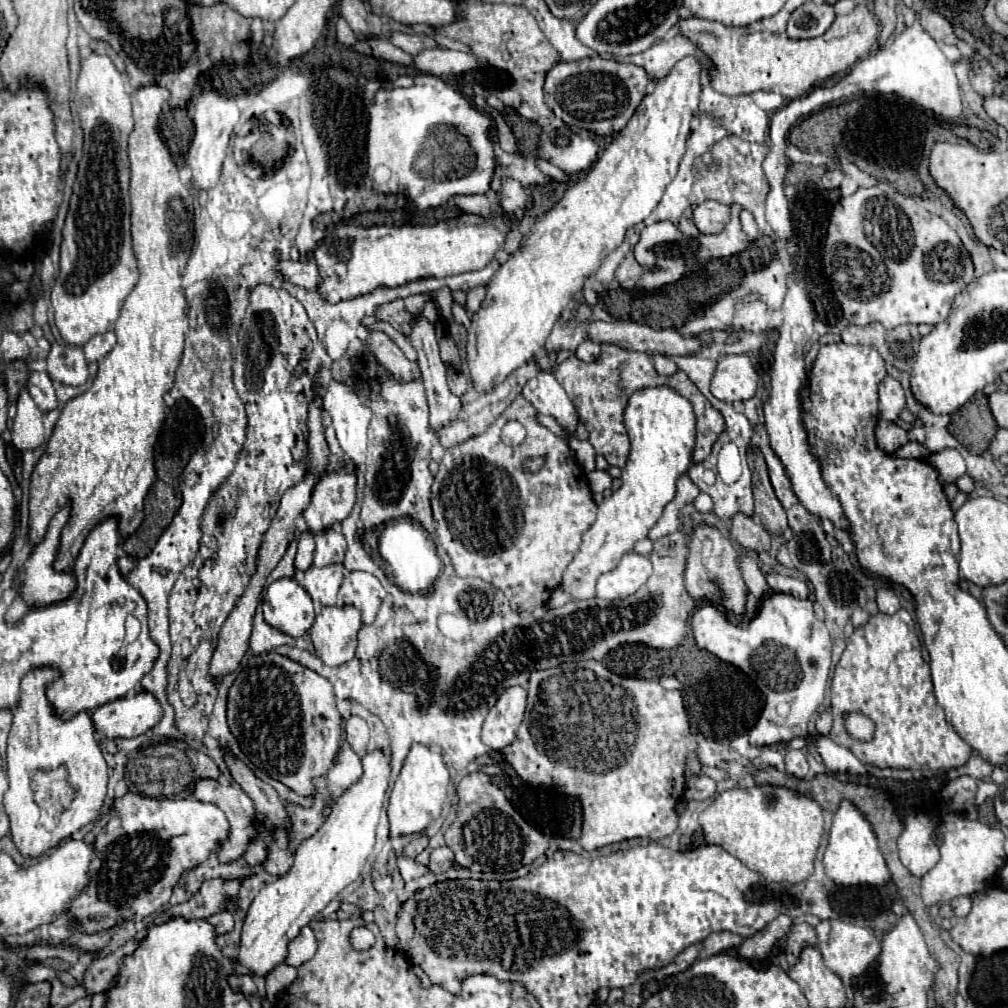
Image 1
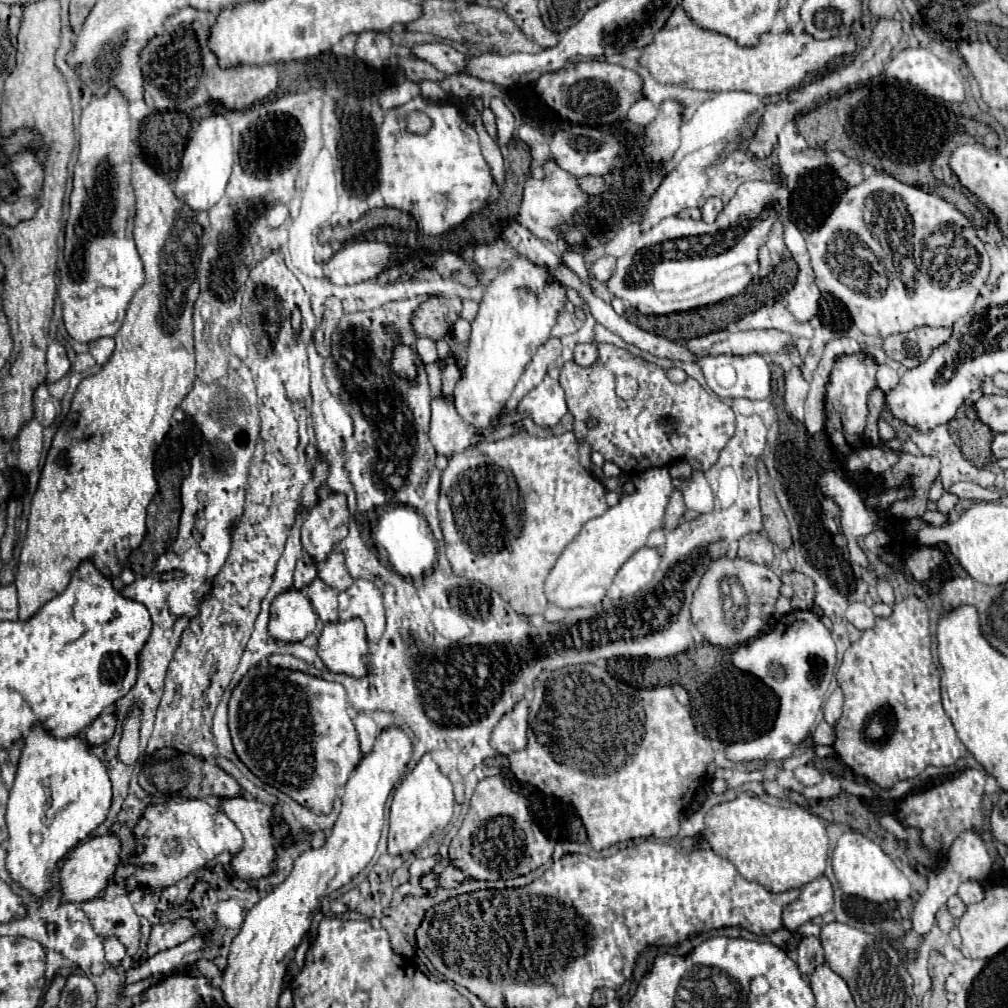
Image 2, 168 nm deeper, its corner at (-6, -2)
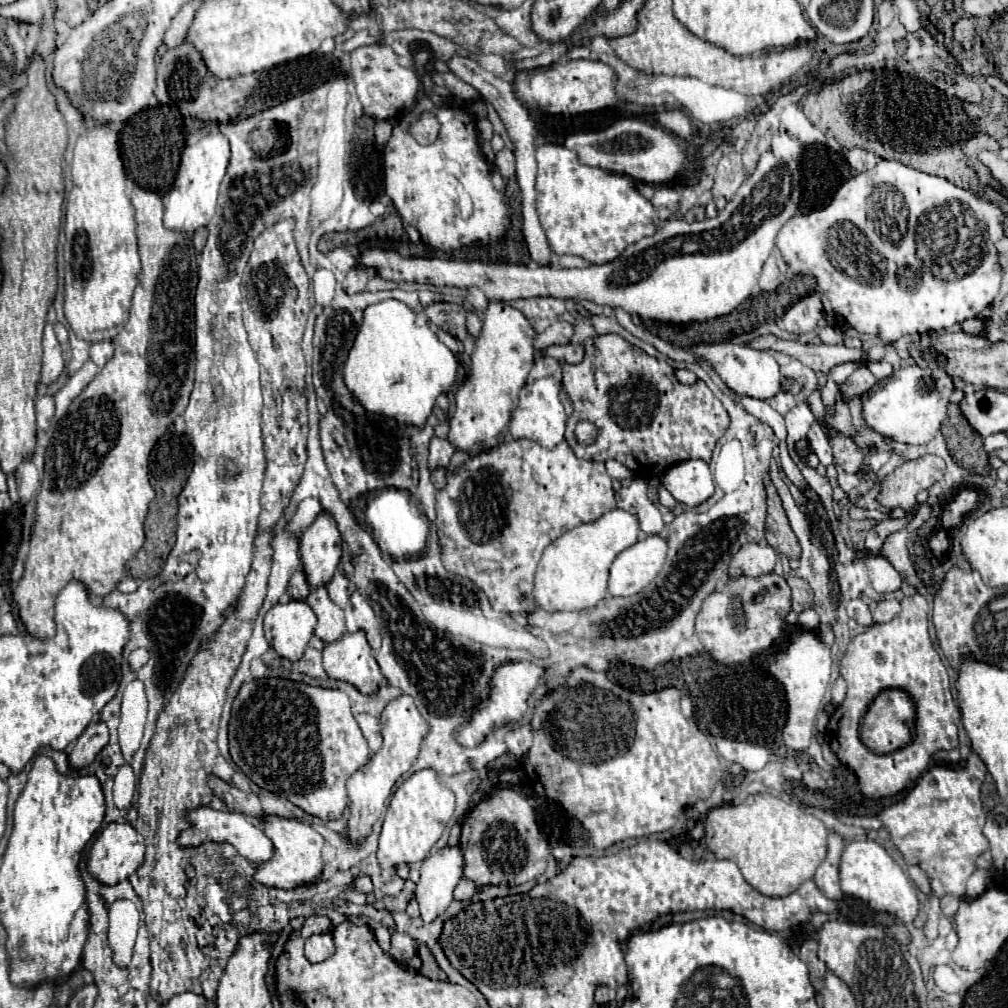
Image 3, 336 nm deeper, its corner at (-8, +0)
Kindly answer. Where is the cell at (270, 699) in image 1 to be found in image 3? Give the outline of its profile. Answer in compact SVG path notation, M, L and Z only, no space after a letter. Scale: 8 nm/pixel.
M264 677L244 683L238 697L234 699L230 719L230 755L232 761L258 787L292 801L308 815L314 815L324 821L334 821L342 817L348 805L346 779L368 763L370 749L356 719L352 717L350 699L344 691L310 687L288 679Z

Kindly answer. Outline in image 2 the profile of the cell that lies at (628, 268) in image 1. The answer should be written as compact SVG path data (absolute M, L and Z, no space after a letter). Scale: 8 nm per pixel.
M602 257L602 259L598 259L594 265L592 265L592 273L596 275L596 279L600 281L600 283L606 283L612 275L614 275L614 271L616 271L616 259L614 257Z

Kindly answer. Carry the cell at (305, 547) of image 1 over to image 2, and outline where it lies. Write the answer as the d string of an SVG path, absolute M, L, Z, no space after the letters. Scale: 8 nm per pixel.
M308 555L298 559L296 571L294 571L294 587L300 589L300 587L312 583L314 579L316 579L316 563L314 563L314 559L308 557Z

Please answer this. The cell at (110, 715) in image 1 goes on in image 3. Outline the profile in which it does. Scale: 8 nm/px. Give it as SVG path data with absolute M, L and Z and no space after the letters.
M102 721L90 723L86 727L86 731L78 737L72 751L68 753L70 769L78 771L78 769L90 765L94 761L94 757L100 753L100 749L106 747L106 743L108 743L108 727Z

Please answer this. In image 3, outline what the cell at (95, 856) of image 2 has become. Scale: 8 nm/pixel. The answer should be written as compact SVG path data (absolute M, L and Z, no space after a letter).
M110 823L94 841L88 857L88 871L104 885L128 879L144 863L144 837L130 823Z

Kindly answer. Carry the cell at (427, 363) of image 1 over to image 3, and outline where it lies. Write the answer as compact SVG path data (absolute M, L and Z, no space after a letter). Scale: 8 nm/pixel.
M434 437L430 441L430 457L428 457L428 469L434 471L434 469L442 469L442 467L448 467L452 455L454 455L454 447L448 439L438 439Z

